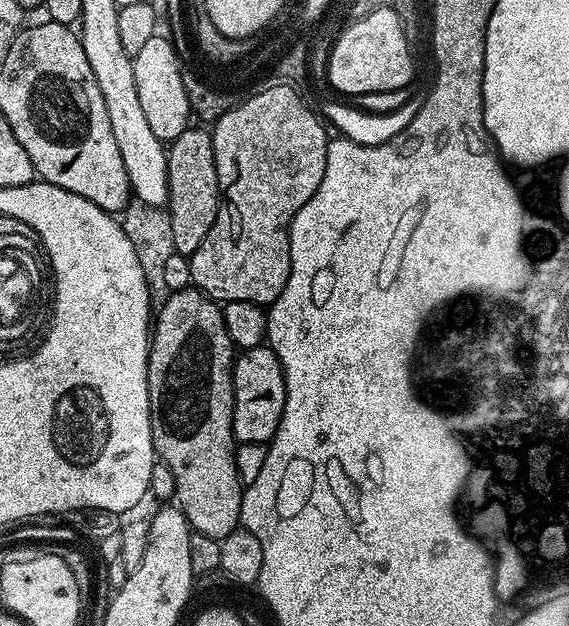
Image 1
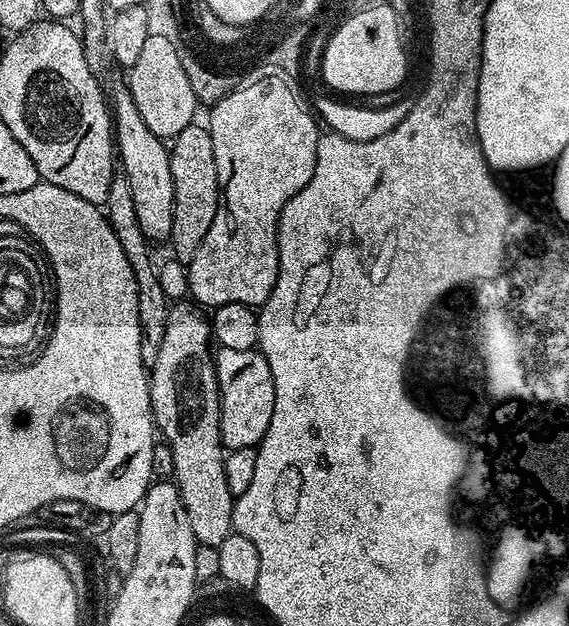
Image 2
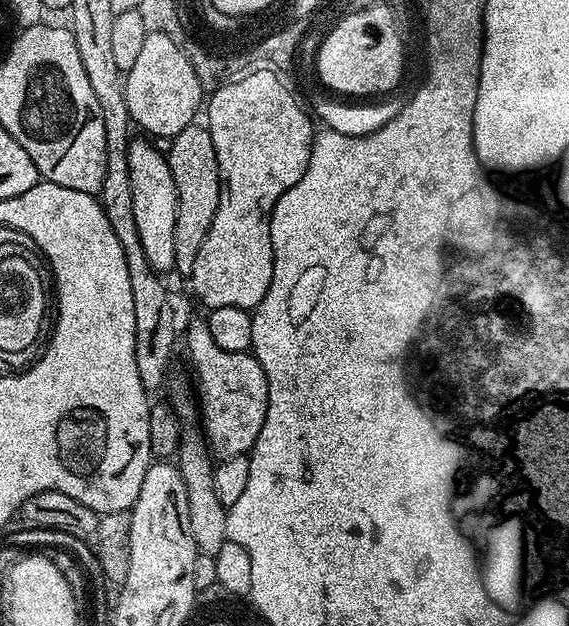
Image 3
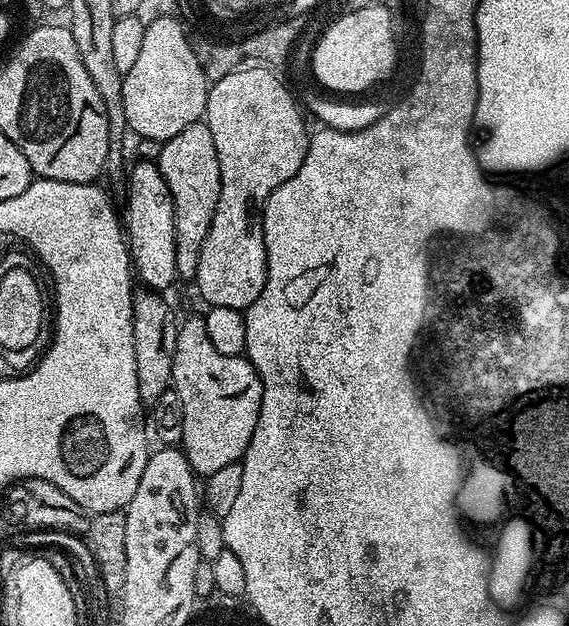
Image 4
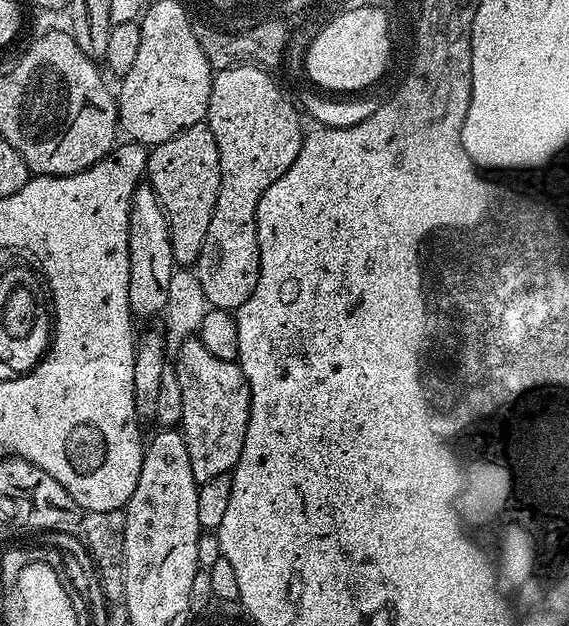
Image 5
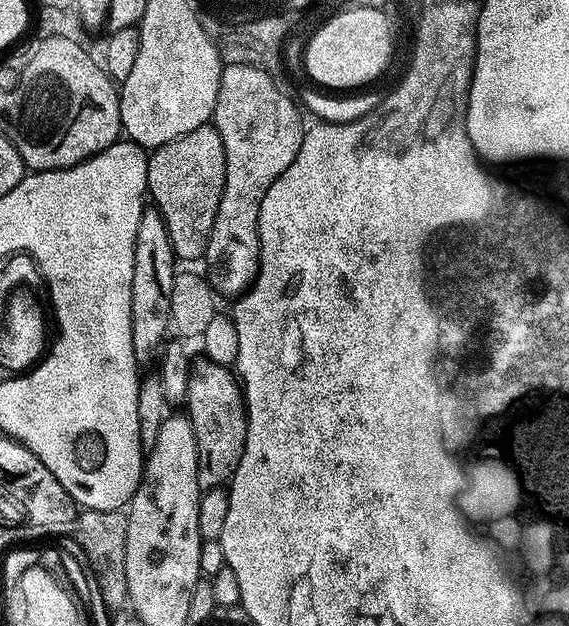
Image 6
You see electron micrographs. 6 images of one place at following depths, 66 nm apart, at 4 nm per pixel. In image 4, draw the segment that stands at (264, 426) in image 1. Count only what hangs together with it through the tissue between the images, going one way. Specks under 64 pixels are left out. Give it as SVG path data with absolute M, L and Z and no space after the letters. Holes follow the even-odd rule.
M203 315L179 321L171 387L182 402L182 451L197 477L207 478L222 466L241 463L250 438L254 438L254 426L258 426L264 387L244 356L221 354L215 348L210 334L206 334Z

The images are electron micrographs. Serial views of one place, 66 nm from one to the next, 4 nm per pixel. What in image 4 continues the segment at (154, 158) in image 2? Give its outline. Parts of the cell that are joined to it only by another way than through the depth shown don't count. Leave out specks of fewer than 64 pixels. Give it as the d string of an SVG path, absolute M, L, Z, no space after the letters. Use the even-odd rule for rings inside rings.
M144 160L133 168L131 165L126 176L127 180L128 202L124 208L122 206L122 224L126 231L135 279L145 288L165 290L164 288L170 287L174 282L177 283L178 280L172 195L166 186L166 178L162 178L159 163L152 161L151 164L150 161Z

